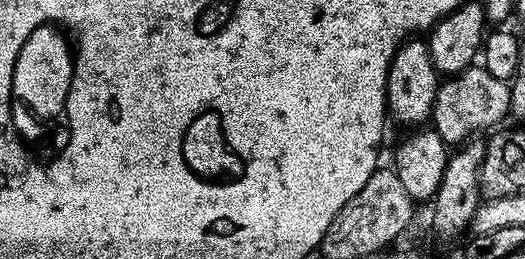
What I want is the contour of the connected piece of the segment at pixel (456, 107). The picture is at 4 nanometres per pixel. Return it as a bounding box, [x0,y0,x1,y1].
[430,64,509,144]

